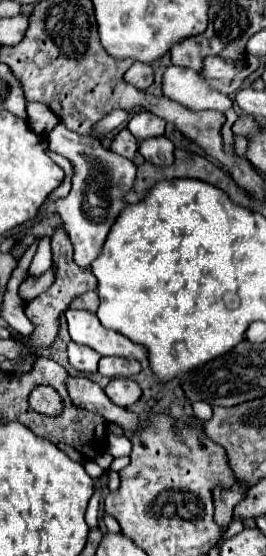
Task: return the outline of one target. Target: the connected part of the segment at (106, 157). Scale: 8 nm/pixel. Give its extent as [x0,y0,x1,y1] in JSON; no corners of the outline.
[38,124,136,270]

